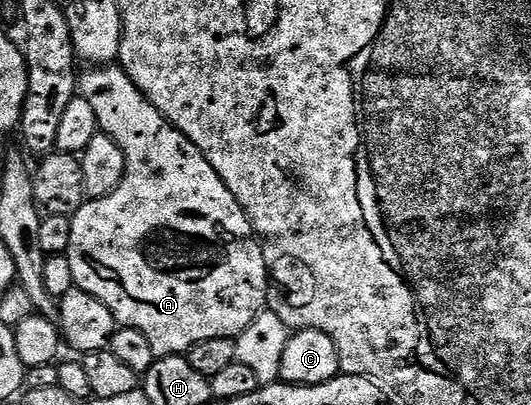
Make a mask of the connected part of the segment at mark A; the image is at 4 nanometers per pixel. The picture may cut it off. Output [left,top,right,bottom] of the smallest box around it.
[65,64,268,358]

